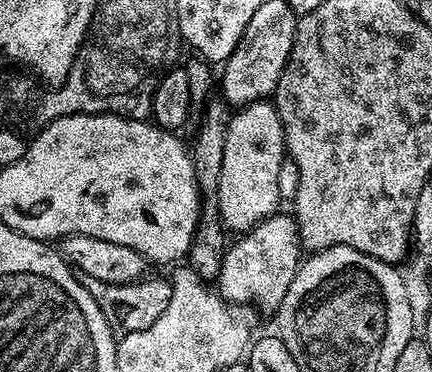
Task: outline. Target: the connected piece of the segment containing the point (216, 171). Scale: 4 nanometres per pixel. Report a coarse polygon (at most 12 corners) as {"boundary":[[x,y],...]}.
{"boundary":[[209,99],[190,151],[200,226],[187,267],[212,282],[226,237],[218,190],[234,112]]}

